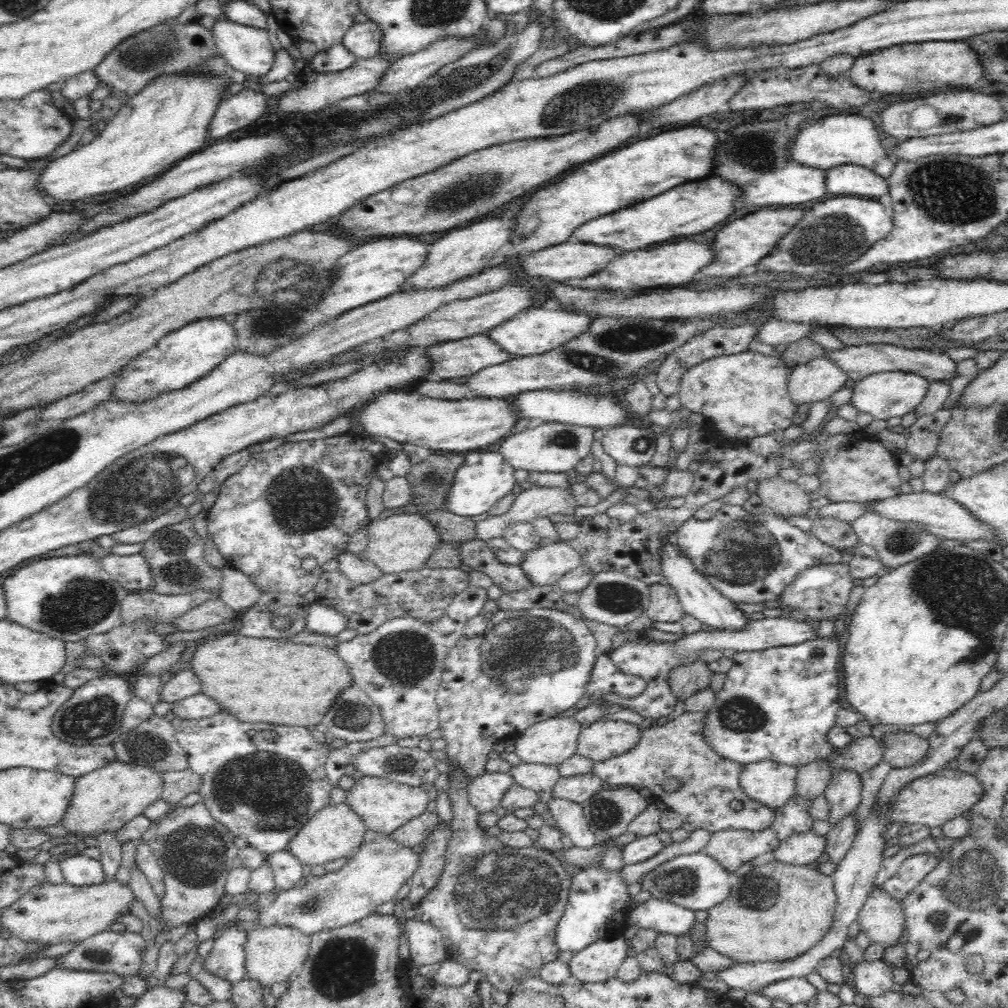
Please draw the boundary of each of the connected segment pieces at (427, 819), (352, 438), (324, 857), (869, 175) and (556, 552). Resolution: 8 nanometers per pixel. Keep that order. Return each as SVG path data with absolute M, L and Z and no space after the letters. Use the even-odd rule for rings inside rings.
M424 812L420 816L415 816L412 820L402 824L402 826L396 828L394 832L390 832L388 837L396 841L398 845L404 847L416 846L416 844L421 844L422 840L432 834L434 826L440 822L438 814L433 812Z
M354 428L349 429L340 436L330 436L330 438L322 438L319 440L304 440L298 442L284 442L282 446L278 446L268 452L256 452L252 457L247 460L245 466L235 474L232 474L223 484L214 505L208 508L207 520L207 534L211 542L216 546L220 554L227 560L229 567L238 568L246 577L256 584L256 587L261 593L280 592L281 594L298 594L300 596L307 594L314 590L315 585L318 583L319 575L324 572L318 570L322 568L322 564L326 564L331 558L337 558L342 551L345 550L346 544L352 534L366 525L369 522L367 518L367 492L370 488L370 480L374 478L378 466L383 461L388 459L388 451L386 447L378 441L373 440L370 436L366 435L364 430L357 430ZM302 558L316 558L318 566L316 572L306 572L302 568Z
M332 803L330 806L319 810L298 830L296 836L289 840L286 849L308 871L311 866L323 866L331 860L336 860L336 858L348 859L362 844L366 830L366 825L364 825L360 816L354 813L346 803Z
M840 164L824 171L824 187L830 194L877 199L888 193L884 177L855 164Z
M566 540L547 542L524 553L520 568L531 587L557 584L569 570L580 566L581 555Z

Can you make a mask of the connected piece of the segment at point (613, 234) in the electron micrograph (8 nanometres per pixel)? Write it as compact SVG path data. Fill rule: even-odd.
M708 176L684 182L641 203L589 220L581 224L570 239L616 249L622 248L626 251L646 249L650 244L660 245L660 242L678 236L683 238L712 228L734 210L734 202L738 200L738 196L740 187L720 177Z

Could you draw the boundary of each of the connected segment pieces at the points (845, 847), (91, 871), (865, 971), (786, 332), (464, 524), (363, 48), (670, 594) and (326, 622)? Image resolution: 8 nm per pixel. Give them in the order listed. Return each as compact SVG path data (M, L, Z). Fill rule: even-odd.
M850 813L824 835L826 839L824 854L827 854L829 862L836 866L846 856L855 839L856 830L858 830L856 818Z
M64 855L59 860L62 876L68 884L90 886L104 882L104 871L101 862L85 855Z
M883 960L864 961L853 966L854 986L860 1001L876 998L891 991L895 984L891 968Z
M770 319L757 327L758 332L756 332L754 340L772 347L778 344L788 345L806 337L810 330L818 327L818 324L798 324Z
M446 509L425 513L424 517L436 527L444 541L458 543L476 539L475 523L470 517L459 516Z
M367 21L354 24L344 34L341 44L357 59L372 58L376 56L382 38L379 26Z
M669 585L649 586L650 604L646 610L650 620L658 622L679 622L685 615L683 606L674 588Z
M315 600L309 606L305 628L309 632L336 637L347 628L347 624L348 619L343 612Z

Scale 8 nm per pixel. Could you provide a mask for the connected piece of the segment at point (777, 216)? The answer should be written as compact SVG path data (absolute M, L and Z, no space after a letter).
M776 208L776 210L758 210L754 214L727 222L714 238L715 259L705 266L693 280L702 278L730 278L738 276L746 266L757 266L778 248L779 240L788 234L795 224L805 215L806 208Z

